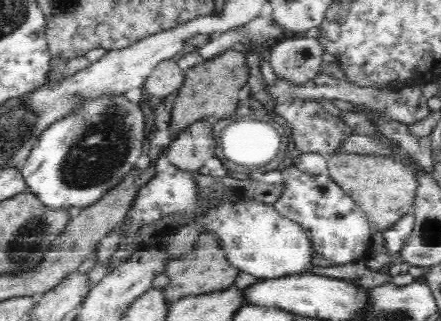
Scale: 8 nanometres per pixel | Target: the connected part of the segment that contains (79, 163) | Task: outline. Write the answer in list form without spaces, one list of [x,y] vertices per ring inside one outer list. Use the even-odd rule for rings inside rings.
[[[106,92],[105,94],[100,94],[99,96],[84,100],[73,112],[63,116],[62,119],[55,120],[54,123],[50,123],[50,125],[46,127],[46,131],[43,131],[42,135],[38,137],[38,140],[35,141],[30,155],[26,158],[26,162],[21,168],[24,182],[26,182],[26,186],[28,187],[27,192],[34,193],[34,195],[38,197],[38,200],[42,201],[42,204],[46,205],[48,208],[66,208],[73,214],[91,207],[94,203],[100,201],[107,192],[117,187],[127,176],[135,173],[136,162],[140,159],[140,155],[143,154],[142,141],[144,141],[144,127],[146,127],[146,119],[144,119],[140,107],[128,103],[126,97],[124,97],[121,92],[119,94],[110,94],[110,92]]]

